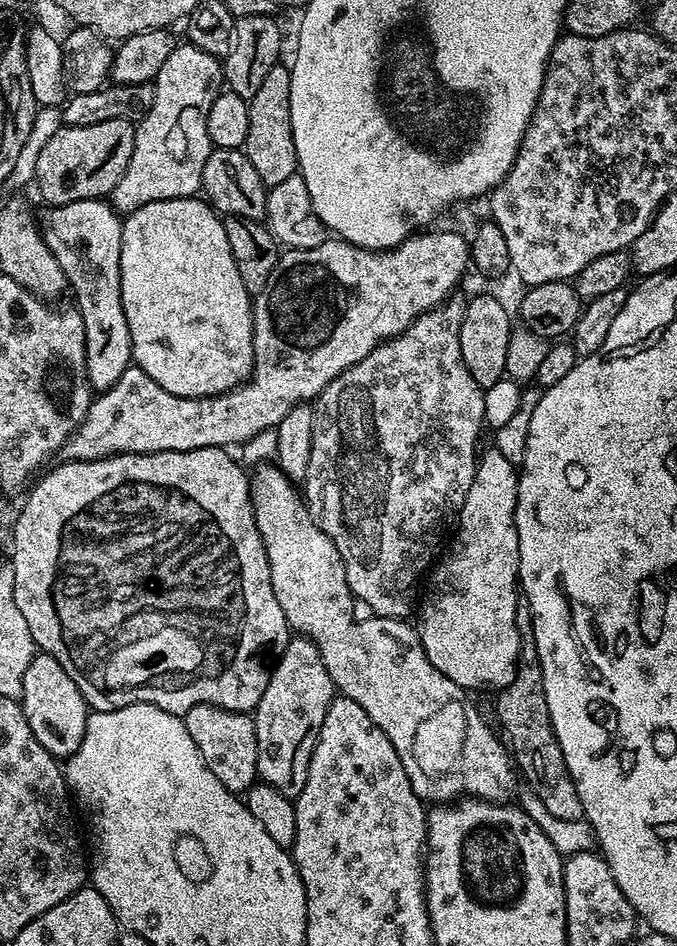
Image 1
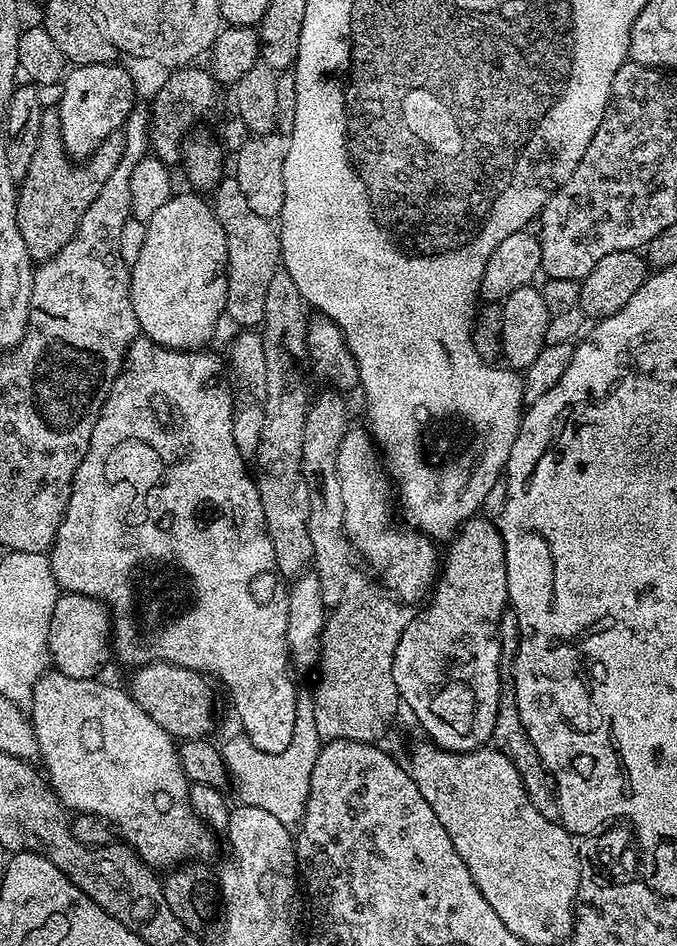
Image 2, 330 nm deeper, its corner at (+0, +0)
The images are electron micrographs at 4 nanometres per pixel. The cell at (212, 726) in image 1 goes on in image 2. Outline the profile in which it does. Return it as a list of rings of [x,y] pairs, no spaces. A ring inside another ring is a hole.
[[[144,664],[131,673],[132,688],[130,694],[162,730],[169,732],[177,741],[203,740],[209,735],[208,731],[216,724],[216,704],[212,701],[212,688],[207,684],[205,673],[195,672],[177,664]]]

